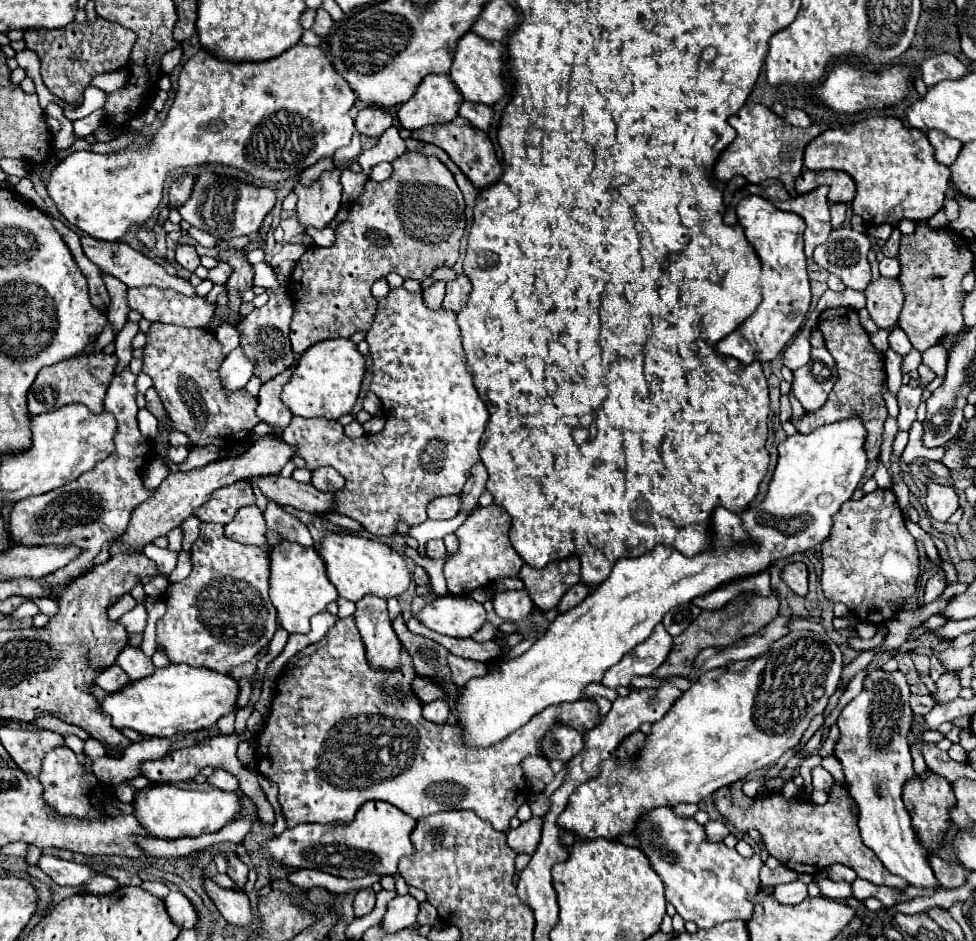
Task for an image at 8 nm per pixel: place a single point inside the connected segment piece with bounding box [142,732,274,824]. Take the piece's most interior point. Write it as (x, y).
(182, 765)

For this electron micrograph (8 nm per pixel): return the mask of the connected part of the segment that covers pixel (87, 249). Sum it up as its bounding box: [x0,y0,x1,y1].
[82,236,194,296]

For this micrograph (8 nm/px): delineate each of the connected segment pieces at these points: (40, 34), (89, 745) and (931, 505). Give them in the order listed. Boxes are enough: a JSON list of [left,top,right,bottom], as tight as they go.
[[24,18,136,106],[84,738,106,762],[926,478,958,522]]

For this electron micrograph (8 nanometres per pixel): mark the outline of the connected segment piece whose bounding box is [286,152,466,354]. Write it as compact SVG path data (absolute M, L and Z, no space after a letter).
M406 152L396 158L394 172L388 180L382 184L374 180L366 182L364 192L348 210L348 220L338 224L336 242L328 248L308 248L296 262L296 268L286 284L286 290L294 300L294 316L290 322L292 350L302 354L316 342L328 338L350 338L358 330L368 330L376 314L376 298L370 294L372 284L390 272L400 272L404 278L422 282L432 276L438 266L452 268L460 256L464 228L464 198L450 170L438 158L428 158L420 152Z

